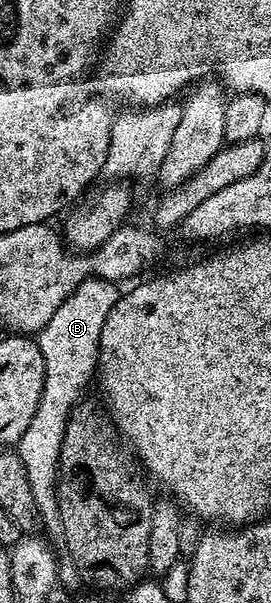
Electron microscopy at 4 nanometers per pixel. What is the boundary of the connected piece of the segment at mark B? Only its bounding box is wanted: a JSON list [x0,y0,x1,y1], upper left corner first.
[16,276,120,543]

